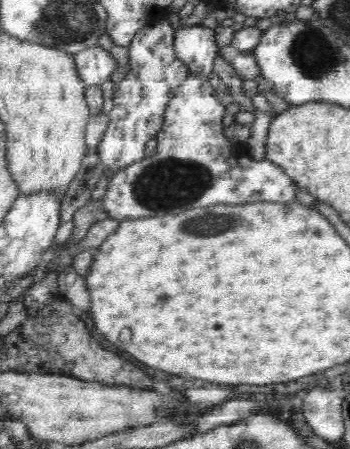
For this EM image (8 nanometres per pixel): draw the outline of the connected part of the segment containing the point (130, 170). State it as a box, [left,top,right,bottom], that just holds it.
[102,74,298,221]

